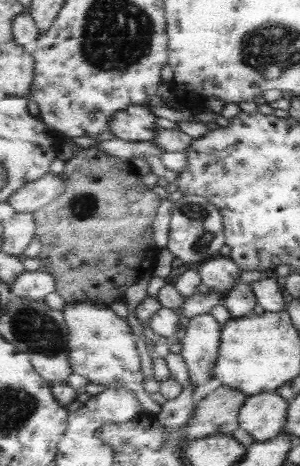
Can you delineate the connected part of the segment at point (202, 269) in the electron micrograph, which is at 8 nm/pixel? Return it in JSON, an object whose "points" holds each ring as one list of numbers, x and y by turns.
{"points":[[228,257,206,260,196,267,202,277,203,284,210,290,228,290,236,284,236,278,241,272,241,267]]}

